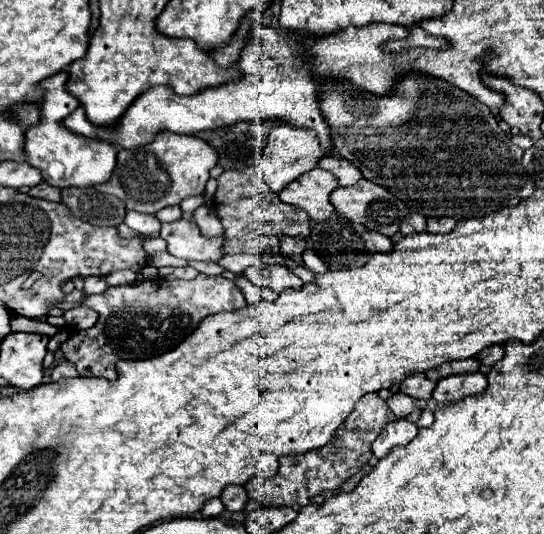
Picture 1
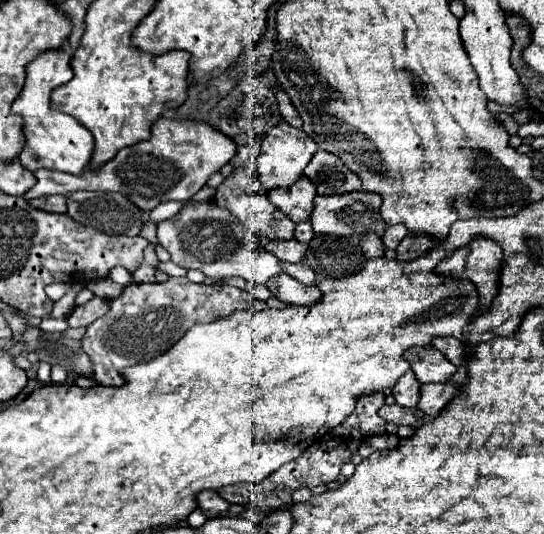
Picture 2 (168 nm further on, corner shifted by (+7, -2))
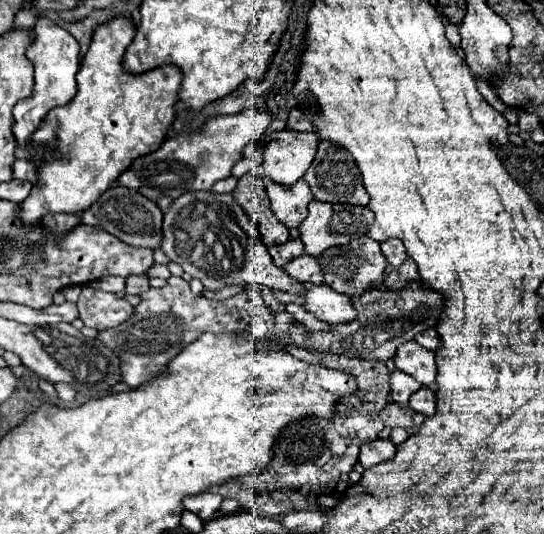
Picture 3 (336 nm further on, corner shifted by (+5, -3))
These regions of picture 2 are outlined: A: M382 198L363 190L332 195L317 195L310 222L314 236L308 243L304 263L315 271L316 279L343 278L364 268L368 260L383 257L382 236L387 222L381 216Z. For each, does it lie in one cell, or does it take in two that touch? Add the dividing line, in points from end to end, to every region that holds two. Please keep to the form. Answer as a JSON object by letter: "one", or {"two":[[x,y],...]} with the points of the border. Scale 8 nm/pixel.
{"A":{"two":[[315,235],[333,233],[347,236],[372,232],[381,237]]}}

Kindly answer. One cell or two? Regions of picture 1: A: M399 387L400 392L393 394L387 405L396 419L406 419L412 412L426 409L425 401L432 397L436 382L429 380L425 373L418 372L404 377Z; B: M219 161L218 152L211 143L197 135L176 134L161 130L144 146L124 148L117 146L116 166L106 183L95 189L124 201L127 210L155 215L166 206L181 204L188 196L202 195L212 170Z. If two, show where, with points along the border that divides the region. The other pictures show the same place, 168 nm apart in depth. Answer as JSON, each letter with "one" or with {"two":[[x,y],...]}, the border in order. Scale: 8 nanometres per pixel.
{"A":{"two":[[400,392],[402,391],[412,398],[424,401]]},"B":"one"}

